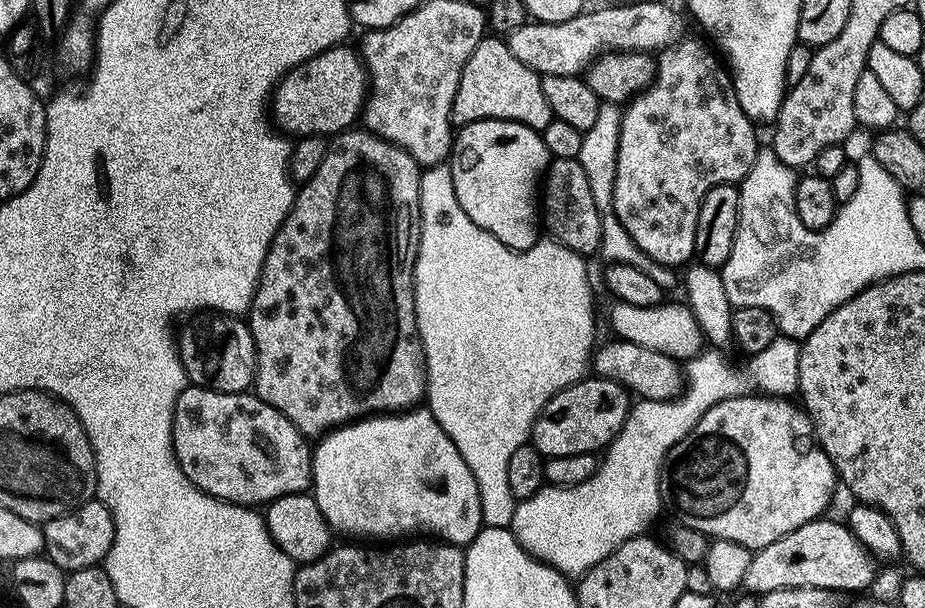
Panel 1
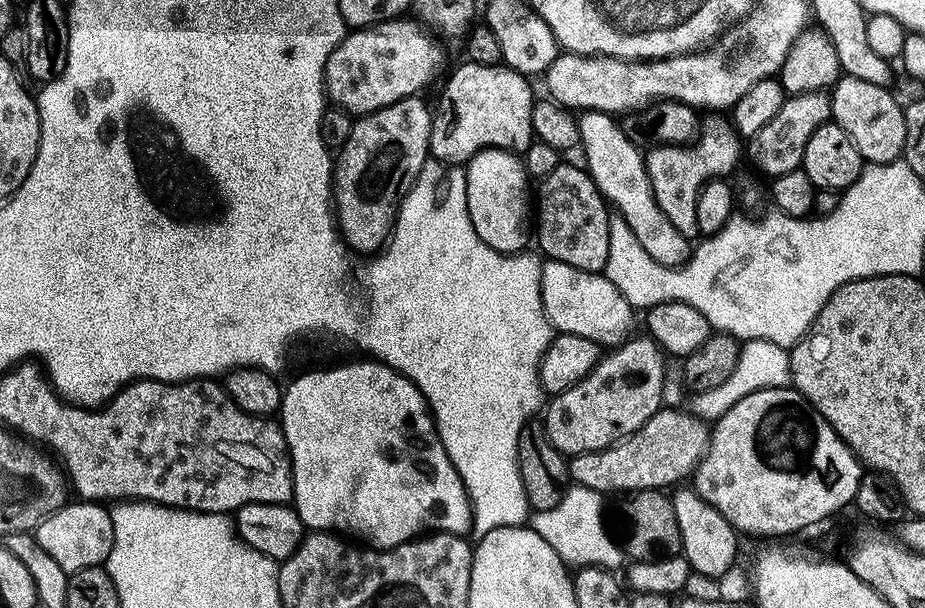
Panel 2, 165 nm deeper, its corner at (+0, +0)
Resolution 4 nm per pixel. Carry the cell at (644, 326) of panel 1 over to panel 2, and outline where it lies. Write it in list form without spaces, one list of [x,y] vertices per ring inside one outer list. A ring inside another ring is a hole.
[[[545,259],[540,269],[540,293],[544,314],[557,333],[578,334],[601,346],[623,344],[633,335],[632,303],[601,273],[578,270],[566,266],[566,262]]]

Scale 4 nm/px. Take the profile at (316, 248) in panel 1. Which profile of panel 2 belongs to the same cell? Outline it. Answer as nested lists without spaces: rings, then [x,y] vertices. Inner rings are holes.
[[[419,95],[407,96],[382,110],[368,112],[353,123],[350,138],[339,148],[332,169],[334,215],[341,237],[353,253],[375,254],[383,249],[392,235],[392,225],[400,213],[400,205],[414,186],[422,166],[430,159],[433,109]]]

